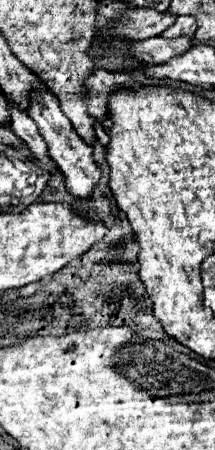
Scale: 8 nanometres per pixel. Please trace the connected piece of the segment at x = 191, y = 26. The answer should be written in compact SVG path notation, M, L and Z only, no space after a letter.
M178 16L176 22L172 26L168 26L160 36L164 36L164 38L180 38L180 36L192 38L194 32L196 32L194 16Z

